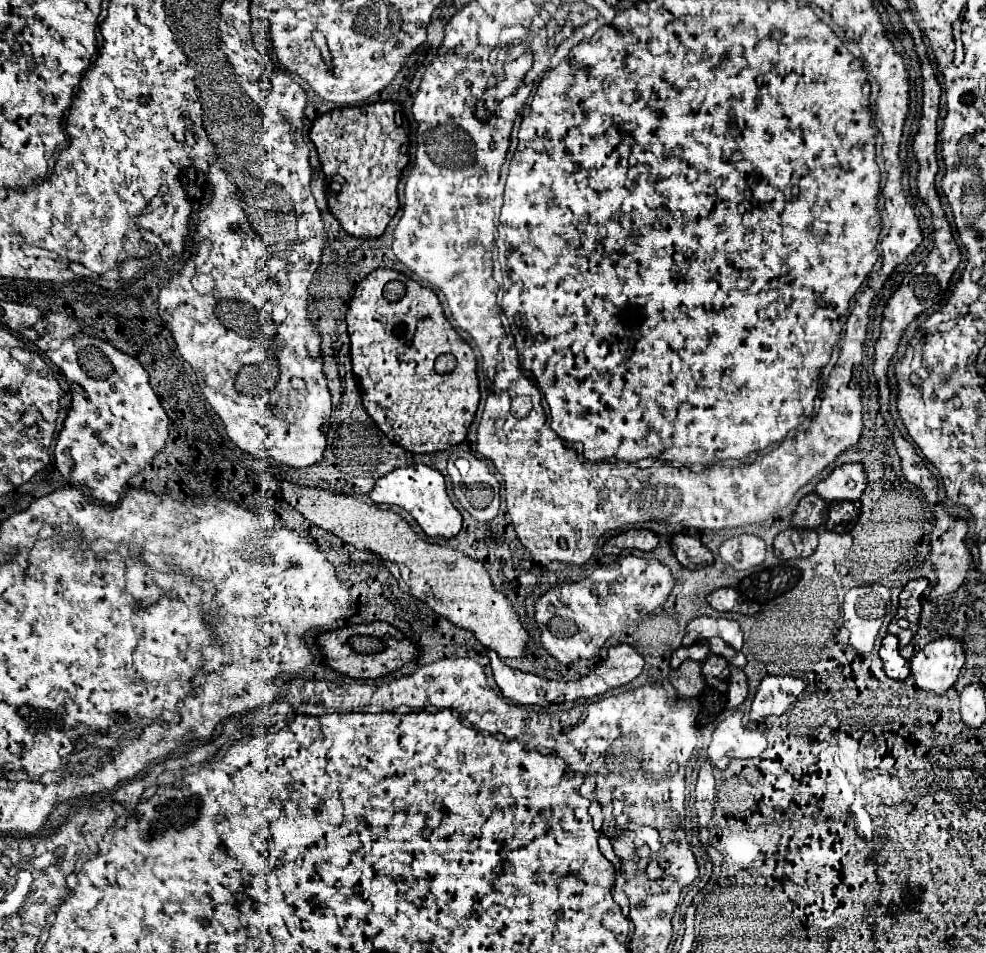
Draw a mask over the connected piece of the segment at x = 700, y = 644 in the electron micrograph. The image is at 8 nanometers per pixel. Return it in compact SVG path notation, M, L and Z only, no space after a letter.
M697 641L697 643L693 643L693 645L689 647L689 657L691 657L693 661L705 659L707 653L709 653L709 649L707 649L707 643L705 643L705 641Z

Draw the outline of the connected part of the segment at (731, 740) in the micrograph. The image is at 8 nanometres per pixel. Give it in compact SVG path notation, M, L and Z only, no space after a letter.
M737 711L727 719L723 719L713 731L713 739L707 753L709 753L709 761L717 769L725 769L729 761L737 757L755 757L755 753L761 751L763 745L767 745L761 733L745 729L741 725L741 717L743 713Z

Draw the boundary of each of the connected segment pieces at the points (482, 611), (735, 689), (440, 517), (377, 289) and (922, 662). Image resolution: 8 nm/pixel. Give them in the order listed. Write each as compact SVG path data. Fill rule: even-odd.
M289 481L281 483L281 491L285 501L289 501L311 523L335 533L339 539L355 545L357 549L365 551L369 547L369 551L383 557L385 567L399 581L401 591L431 603L431 609L437 615L449 619L461 629L471 631L487 649L497 651L501 659L523 655L527 631L521 627L519 617L505 595L493 589L493 583L479 561L457 549L421 539L409 523L391 509L381 509L349 495L331 493L325 489L303 489Z
M731 669L729 677L729 689L727 689L727 703L725 709L735 709L739 707L747 697L747 677L741 669Z
M427 465L397 467L391 473L377 479L375 487L369 493L369 499L375 505L397 505L405 509L407 513L413 515L413 519L429 537L455 537L461 531L461 515L447 497L443 475L433 467Z
M375 269L369 273L359 285L359 291L355 291L349 311L357 311L361 303L385 303L383 285L391 279L399 279L407 285L407 293L401 301L397 301L397 307L401 307L401 315L409 315L413 319L413 331L421 331L421 339L409 339L409 327L405 327L397 315L377 315L377 311L369 307L369 311L361 311L357 319L347 319L353 373L359 379L361 397L369 417L391 443L411 453L445 451L447 447L465 441L467 429L479 405L475 353L447 321L437 295L429 287L411 281L399 271ZM397 327L403 327L399 335L395 333ZM413 343L421 343L421 351L417 351ZM441 353L453 353L457 357L453 373L435 373L433 361Z
M943 637L927 643L911 659L911 675L919 689L945 695L955 685L963 663L961 643L953 637Z

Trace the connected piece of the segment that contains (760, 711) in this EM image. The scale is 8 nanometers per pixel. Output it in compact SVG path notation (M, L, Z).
M791 675L785 677L765 677L753 697L751 703L751 721L761 721L769 715L783 715L785 709L799 697L799 693L807 687L801 679Z

